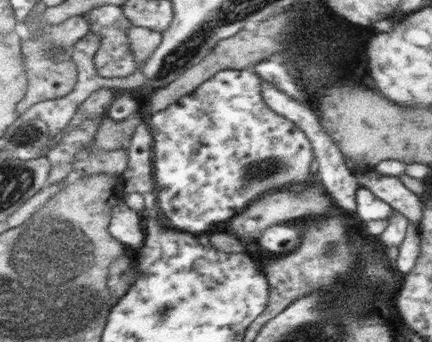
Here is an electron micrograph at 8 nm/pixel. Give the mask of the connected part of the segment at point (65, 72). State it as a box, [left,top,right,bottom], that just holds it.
[18,16,91,115]

